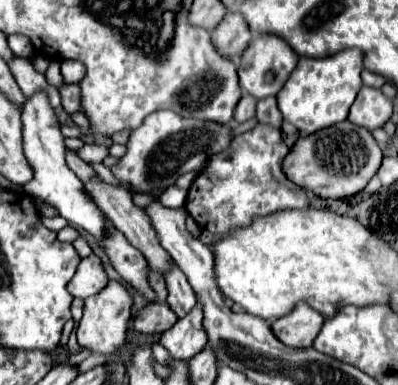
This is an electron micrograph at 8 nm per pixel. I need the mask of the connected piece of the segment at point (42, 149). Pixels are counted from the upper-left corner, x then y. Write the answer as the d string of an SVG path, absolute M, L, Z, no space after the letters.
M39 92L29 102L25 102L25 114L21 118L23 118L25 156L35 172L35 180L25 184L25 192L33 196L41 196L59 212L61 218L65 218L73 228L81 228L89 232L95 238L95 242L105 250L103 240L107 238L107 218L91 200L91 196L85 192L83 182L65 164L65 144L63 144L61 128L53 108L47 102L47 96Z

